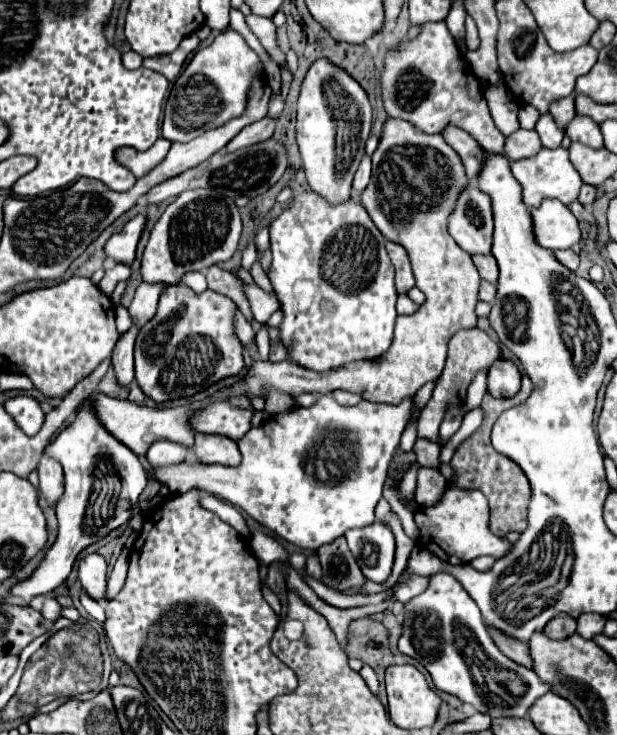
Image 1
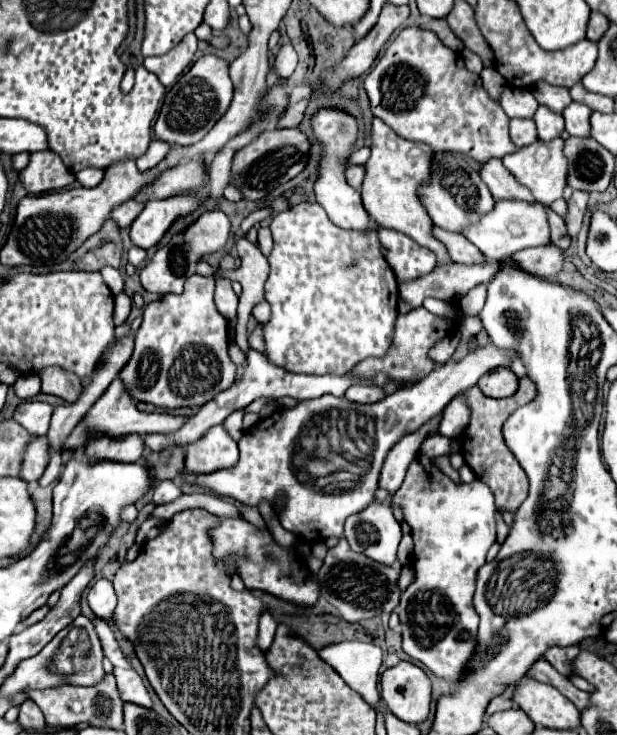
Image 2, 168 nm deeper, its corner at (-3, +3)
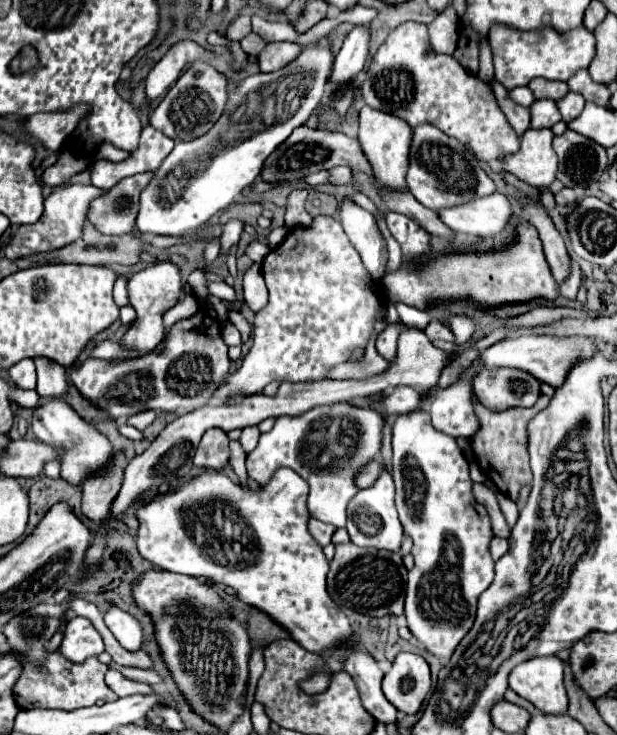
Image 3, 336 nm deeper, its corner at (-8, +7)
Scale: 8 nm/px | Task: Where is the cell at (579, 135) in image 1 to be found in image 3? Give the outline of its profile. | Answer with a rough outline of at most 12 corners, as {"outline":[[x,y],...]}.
{"outline":[[567,93],[557,101],[565,123],[581,115],[585,99]]}

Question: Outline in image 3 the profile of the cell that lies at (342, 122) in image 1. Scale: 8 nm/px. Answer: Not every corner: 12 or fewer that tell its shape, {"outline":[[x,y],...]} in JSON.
{"outline":[[349,197],[339,221],[365,269],[385,275],[387,245],[375,217]]}

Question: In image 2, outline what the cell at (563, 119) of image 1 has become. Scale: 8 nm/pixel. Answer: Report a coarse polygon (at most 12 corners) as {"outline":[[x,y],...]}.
{"outline":[[538,81],[532,93],[540,105],[562,113],[572,103],[568,89]]}

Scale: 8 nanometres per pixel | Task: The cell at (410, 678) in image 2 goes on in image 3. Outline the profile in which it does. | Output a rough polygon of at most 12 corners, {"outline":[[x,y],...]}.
{"outline":[[399,653],[385,697],[415,715],[431,689],[427,661]]}

